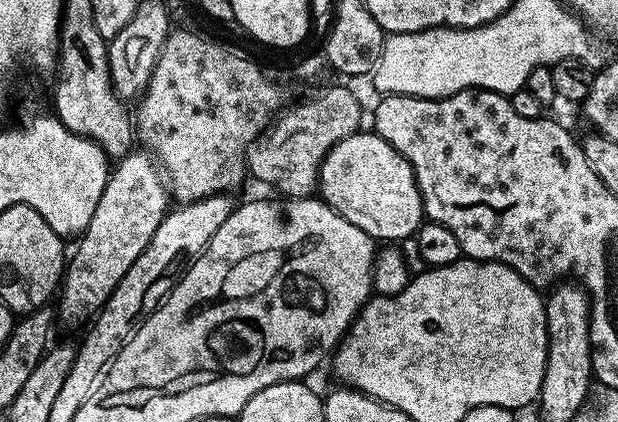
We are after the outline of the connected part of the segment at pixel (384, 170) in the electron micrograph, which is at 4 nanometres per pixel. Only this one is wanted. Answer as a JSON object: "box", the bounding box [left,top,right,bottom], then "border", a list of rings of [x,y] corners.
{"box":[319,132,425,244],"border":[[[358,132],[341,138],[339,144],[327,152],[319,175],[319,197],[321,201],[328,202],[335,212],[351,220],[355,228],[363,228],[363,232],[367,232],[374,240],[381,241],[382,238],[382,243],[397,244],[400,238],[412,239],[425,218],[415,172],[404,156],[387,144],[387,140],[383,140],[376,132],[365,133]]]}

